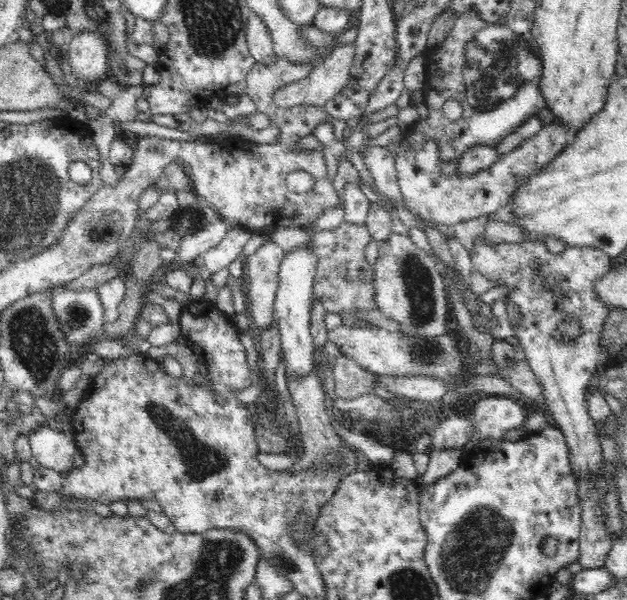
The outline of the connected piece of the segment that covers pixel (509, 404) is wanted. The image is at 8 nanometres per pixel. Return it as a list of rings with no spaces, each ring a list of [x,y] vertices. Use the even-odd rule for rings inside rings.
[[[495,395],[476,402],[470,415],[473,426],[472,440],[475,443],[486,438],[502,440],[506,432],[522,427],[527,417],[522,405],[523,403],[516,399]]]

